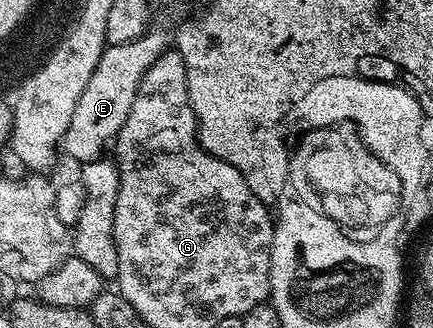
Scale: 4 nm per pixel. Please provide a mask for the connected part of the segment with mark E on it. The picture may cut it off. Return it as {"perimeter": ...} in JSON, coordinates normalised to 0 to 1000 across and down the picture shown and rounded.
{"perimeter":[[[351,85],[303,131],[256,137],[236,159],[231,189],[222,195],[203,259],[166,341],[166,366],[143,436],[150,466],[155,457],[189,500],[224,488],[242,466],[242,445],[247,454],[293,369],[333,226],[386,146],[381,110]]]}

